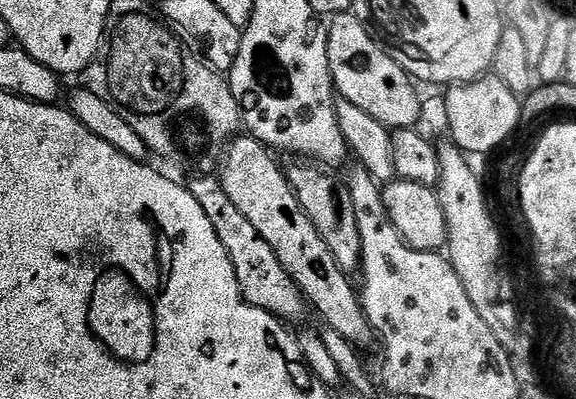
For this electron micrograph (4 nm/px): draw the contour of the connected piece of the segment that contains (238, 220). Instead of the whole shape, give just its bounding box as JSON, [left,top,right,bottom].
[188,173,309,320]

